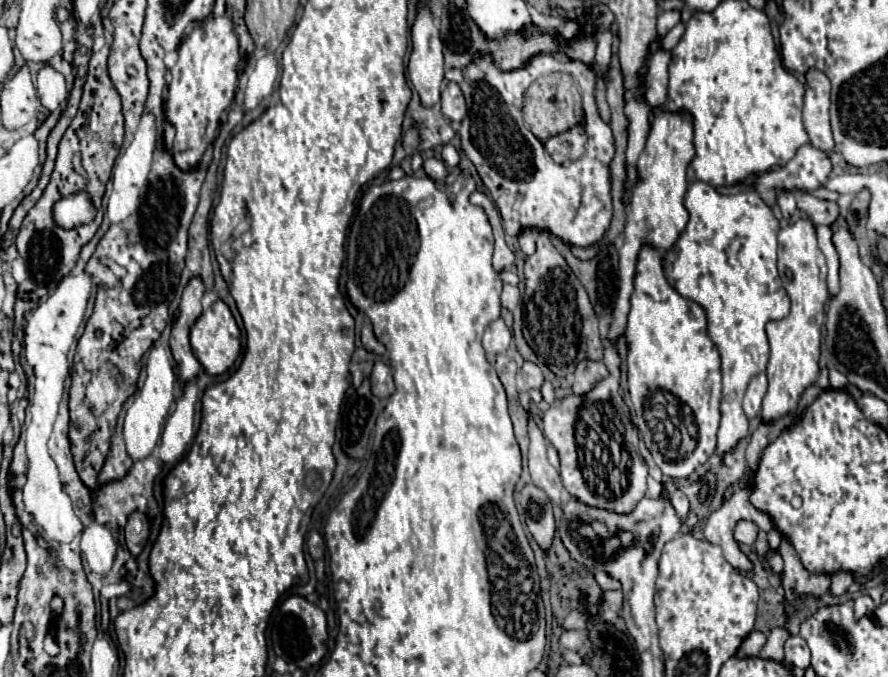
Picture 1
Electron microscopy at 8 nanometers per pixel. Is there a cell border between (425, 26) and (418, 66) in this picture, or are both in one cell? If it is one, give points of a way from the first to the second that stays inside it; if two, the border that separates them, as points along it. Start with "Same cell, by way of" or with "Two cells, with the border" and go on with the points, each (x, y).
Same cell, by way of (423, 47)

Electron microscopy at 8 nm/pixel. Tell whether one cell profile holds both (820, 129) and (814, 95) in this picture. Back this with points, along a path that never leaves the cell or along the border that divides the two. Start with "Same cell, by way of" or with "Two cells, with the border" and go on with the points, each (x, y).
Same cell, by way of (808, 114)

